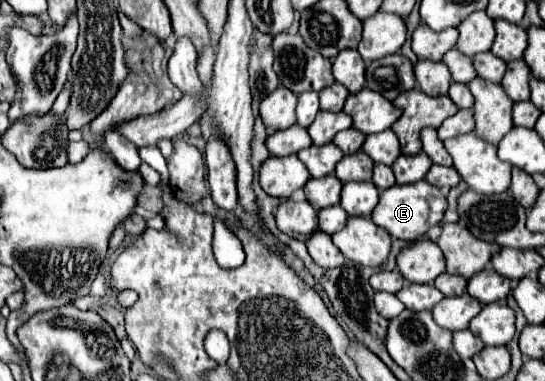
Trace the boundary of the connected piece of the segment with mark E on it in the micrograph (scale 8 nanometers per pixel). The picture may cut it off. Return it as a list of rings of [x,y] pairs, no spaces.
[[[422,179],[422,181],[410,183],[410,185],[392,185],[386,191],[382,191],[378,207],[372,211],[372,221],[378,227],[386,229],[396,239],[416,241],[420,237],[424,237],[432,226],[441,222],[440,220],[446,209],[446,197],[440,192],[438,187],[434,187],[434,185],[430,185],[430,183],[426,183]]]

